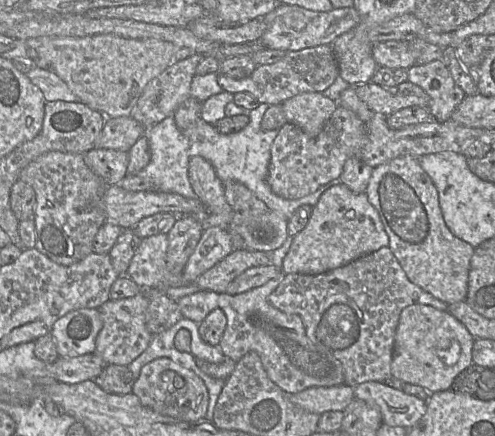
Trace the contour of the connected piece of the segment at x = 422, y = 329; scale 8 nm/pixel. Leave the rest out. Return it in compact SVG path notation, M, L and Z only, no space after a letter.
M425 304L405 307L396 330L392 376L404 383L422 386L428 392L451 389L455 377L470 366L475 338L448 310Z

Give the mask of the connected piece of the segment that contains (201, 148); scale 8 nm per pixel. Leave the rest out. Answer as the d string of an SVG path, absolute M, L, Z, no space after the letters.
M260 103L259 106L248 111L248 124L234 134L221 134L214 125L208 124L202 118L196 125L183 134L177 127L172 116L165 118L160 123L146 129L145 136L150 148L150 162L138 172L136 176L149 180L154 191L176 193L185 198L199 199L193 190L189 175L189 159L193 156L201 156L214 167L218 178L224 184L226 181L236 181L245 185L254 195L262 200L267 207L289 220L295 211L303 205L313 205L330 185L341 184L340 177L321 186L314 193L303 198L289 200L276 195L268 184L268 167L271 158L271 146L277 137L279 130L264 131L261 122L270 105Z

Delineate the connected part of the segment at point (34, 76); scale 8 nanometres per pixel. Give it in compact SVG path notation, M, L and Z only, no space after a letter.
M36 67L27 74L29 80L43 93L47 102L66 101L79 102L79 98L71 92L67 84L53 71Z

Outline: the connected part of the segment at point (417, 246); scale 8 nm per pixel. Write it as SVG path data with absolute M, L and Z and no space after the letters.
M400 156L373 168L365 190L369 202L376 208L389 236L389 245L411 282L449 304L465 301L468 275L475 248L456 237L446 226L439 204L439 194L430 176L421 167L419 157Z

